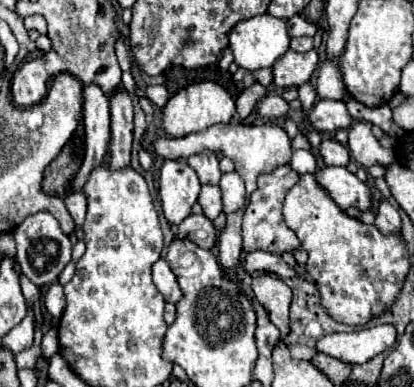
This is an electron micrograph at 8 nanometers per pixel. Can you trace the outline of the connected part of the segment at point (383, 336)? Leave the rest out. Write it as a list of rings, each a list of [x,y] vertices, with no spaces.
[[[391,324],[363,328],[359,332],[327,334],[317,340],[317,352],[337,358],[345,364],[363,364],[377,354],[391,348],[397,340],[397,332]]]

